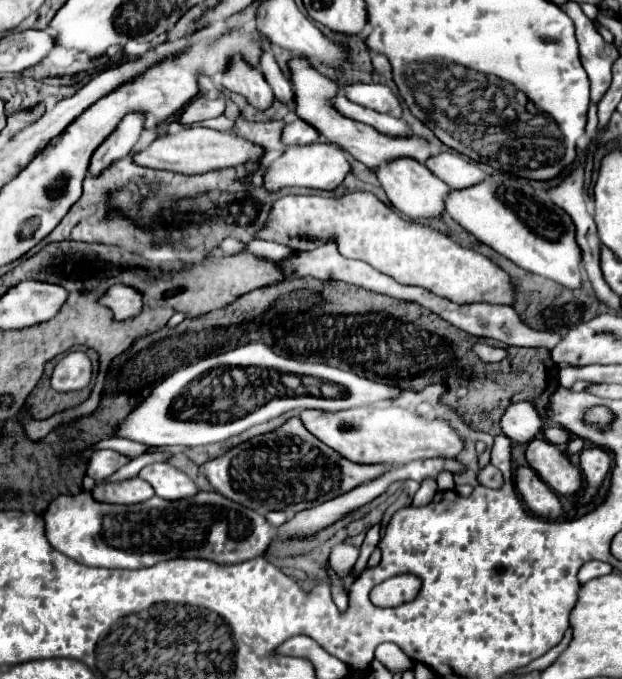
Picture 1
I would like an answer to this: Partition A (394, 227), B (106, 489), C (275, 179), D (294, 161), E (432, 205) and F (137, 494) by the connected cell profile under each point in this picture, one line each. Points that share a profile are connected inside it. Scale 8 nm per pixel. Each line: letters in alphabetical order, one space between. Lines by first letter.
A
B F
C D
E

